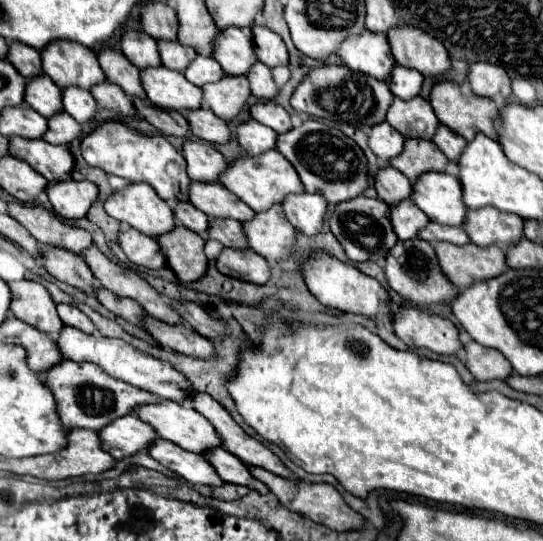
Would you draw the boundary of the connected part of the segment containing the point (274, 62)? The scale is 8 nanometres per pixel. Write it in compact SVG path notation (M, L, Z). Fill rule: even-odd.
M254 24L250 30L252 30L252 42L254 42L256 58L260 62L264 62L270 68L272 66L288 66L286 46L276 32L272 32L260 24Z

